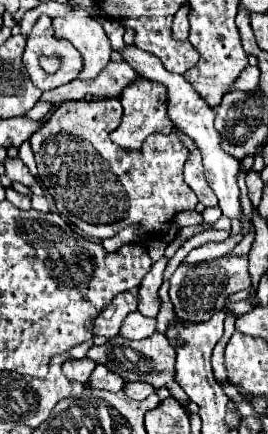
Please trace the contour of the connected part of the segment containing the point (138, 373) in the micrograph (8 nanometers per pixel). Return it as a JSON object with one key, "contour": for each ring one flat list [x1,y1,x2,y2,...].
{"contour":[[154,333,154,335,150,335,142,341,132,341,132,339,126,339,122,335,116,335,112,339,108,339,104,345,92,347,86,353,86,357,92,359,94,363,98,363,98,365,106,365,110,371,118,373,126,383,144,381,144,383,148,383,156,389,160,385,166,385,166,387,176,385,176,381,174,381,176,353,174,353,174,345,170,345,170,341,166,339,164,333]]}

